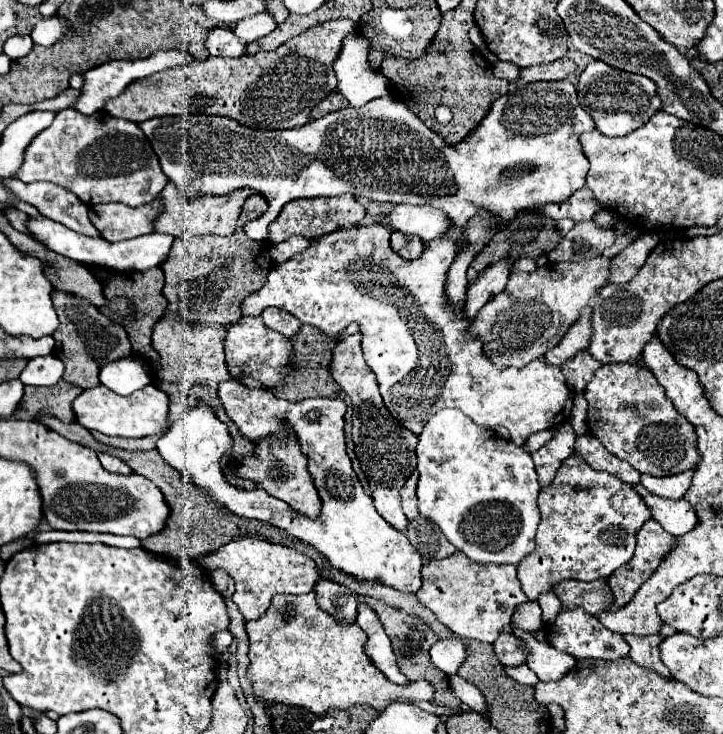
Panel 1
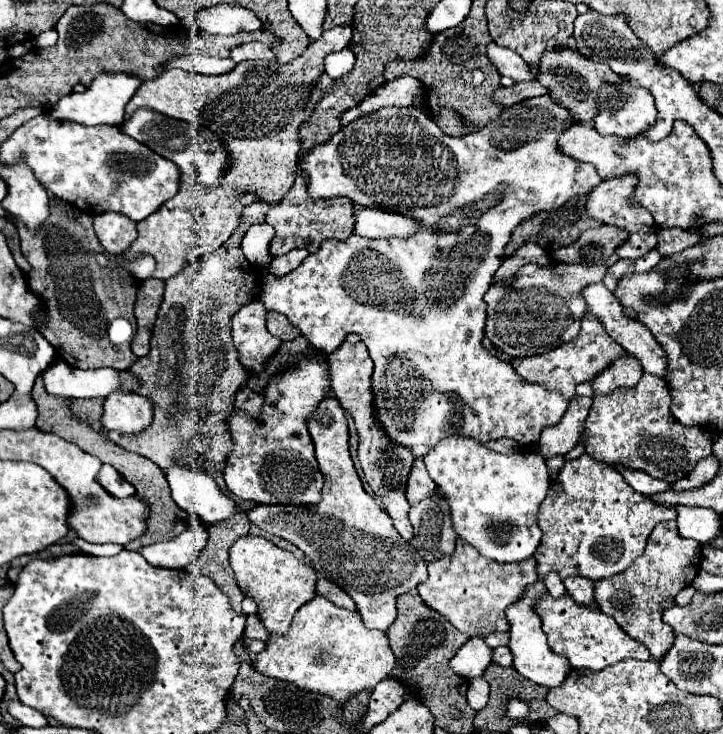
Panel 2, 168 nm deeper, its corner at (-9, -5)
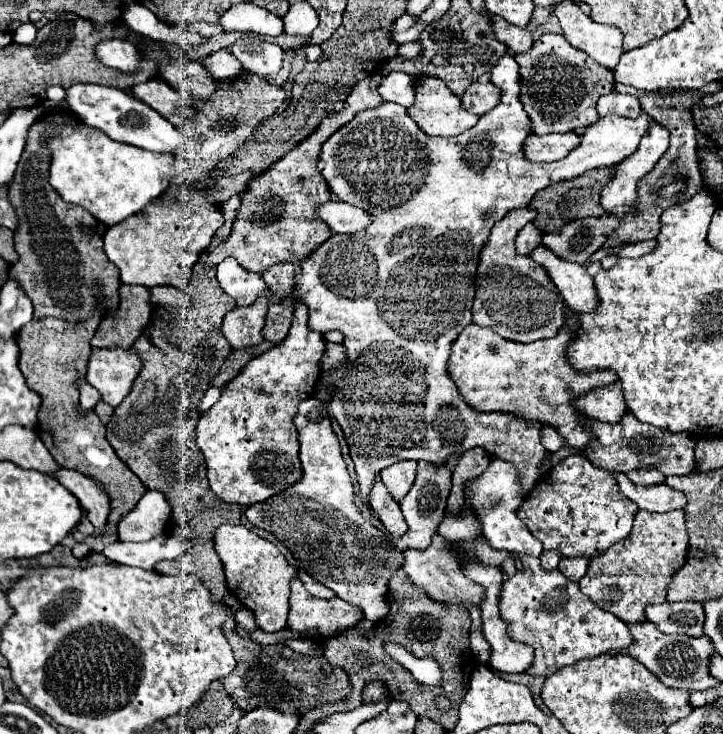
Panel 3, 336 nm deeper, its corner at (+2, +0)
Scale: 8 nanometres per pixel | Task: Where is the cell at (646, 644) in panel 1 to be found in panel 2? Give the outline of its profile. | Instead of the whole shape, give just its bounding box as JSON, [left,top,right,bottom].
[595,522,701,662]

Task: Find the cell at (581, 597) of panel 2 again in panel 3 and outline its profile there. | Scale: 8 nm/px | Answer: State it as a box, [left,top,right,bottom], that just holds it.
[558,557,588,581]

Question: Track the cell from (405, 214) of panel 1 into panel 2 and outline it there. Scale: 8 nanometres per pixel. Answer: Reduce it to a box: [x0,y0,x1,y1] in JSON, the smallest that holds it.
[355,208,419,238]

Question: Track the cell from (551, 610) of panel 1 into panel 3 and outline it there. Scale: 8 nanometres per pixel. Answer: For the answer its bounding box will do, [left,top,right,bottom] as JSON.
[540,551,560,569]

